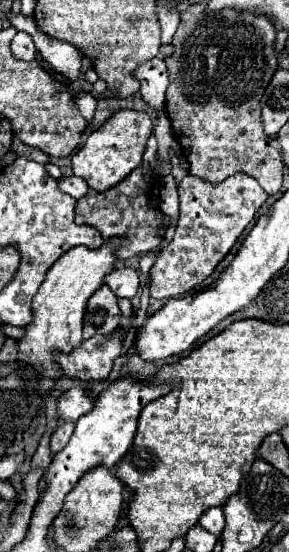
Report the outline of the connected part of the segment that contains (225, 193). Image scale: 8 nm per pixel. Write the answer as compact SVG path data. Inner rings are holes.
M235 173L223 183L207 183L199 177L185 175L179 183L179 201L181 217L177 231L165 249L157 251L157 259L149 271L151 297L155 299L185 295L201 285L253 221L257 209L267 201L267 193L263 193L261 185L245 173Z

